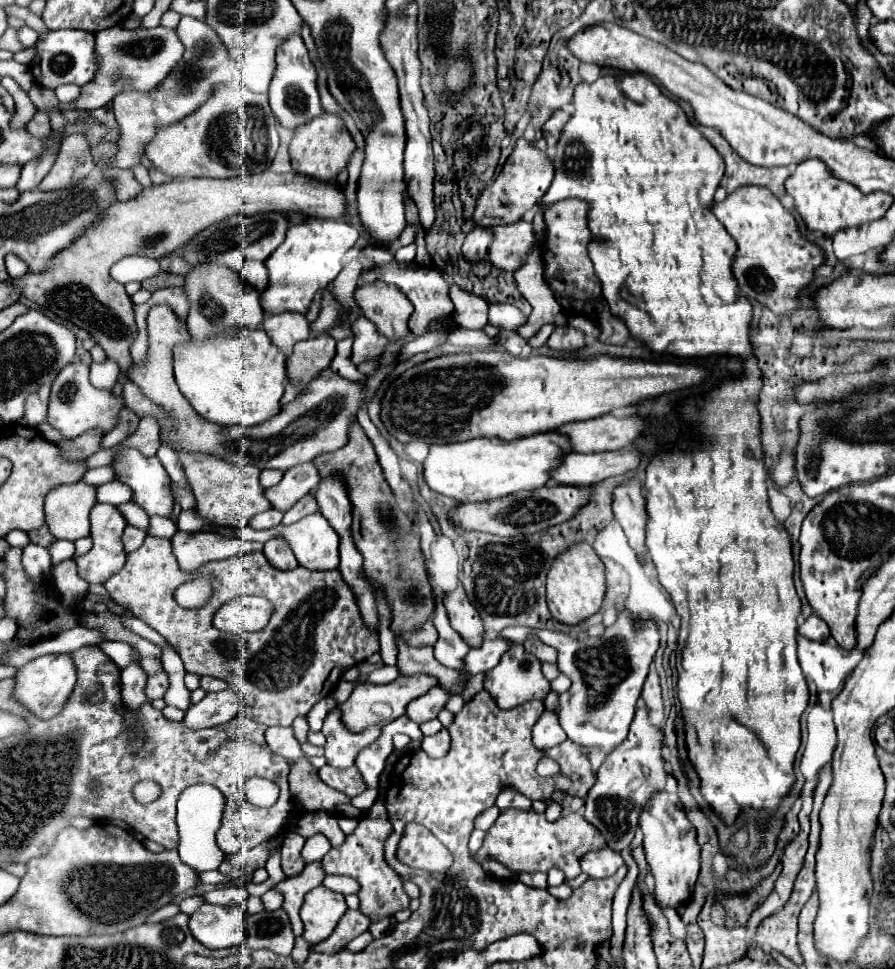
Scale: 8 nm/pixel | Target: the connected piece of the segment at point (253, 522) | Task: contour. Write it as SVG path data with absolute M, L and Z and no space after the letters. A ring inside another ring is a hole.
M270 509L270 511L264 511L264 513L258 513L256 517L250 519L250 527L252 529L272 529L276 527L284 517L284 511L278 511L278 509Z

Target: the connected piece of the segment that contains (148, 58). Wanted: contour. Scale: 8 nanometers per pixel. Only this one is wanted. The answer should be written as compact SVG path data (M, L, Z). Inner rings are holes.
M121 25L96 33L96 53L100 55L100 71L96 79L82 87L82 95L76 103L60 105L62 109L84 109L92 111L110 103L122 91L150 91L158 87L178 65L184 47L176 35L176 29L156 27L156 29L134 29L128 31ZM124 75L124 83L118 79Z

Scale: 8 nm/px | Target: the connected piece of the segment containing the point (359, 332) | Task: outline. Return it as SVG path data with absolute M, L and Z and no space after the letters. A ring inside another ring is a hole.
M358 317L358 321L354 321L354 325L352 325L352 331L356 333L354 347L352 347L352 361L356 365L366 359L378 359L390 341L388 337L380 335L376 325L372 321L368 321L366 317Z

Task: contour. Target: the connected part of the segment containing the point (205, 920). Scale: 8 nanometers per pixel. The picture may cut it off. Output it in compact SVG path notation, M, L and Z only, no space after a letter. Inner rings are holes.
M204 903L190 915L192 935L208 949L226 949L244 943L246 907L220 907Z

